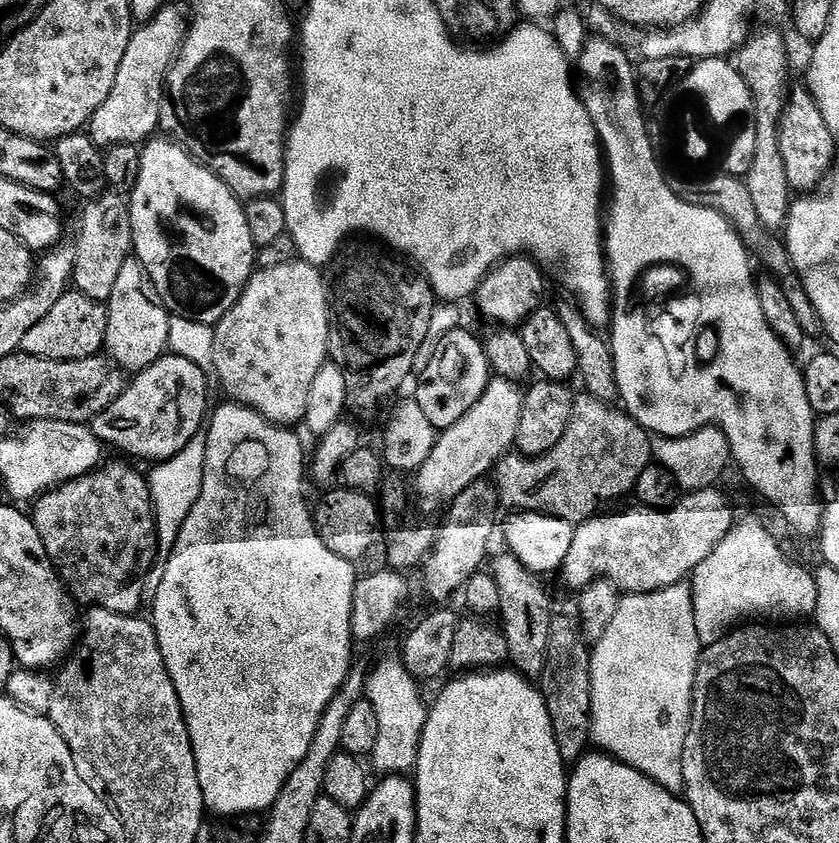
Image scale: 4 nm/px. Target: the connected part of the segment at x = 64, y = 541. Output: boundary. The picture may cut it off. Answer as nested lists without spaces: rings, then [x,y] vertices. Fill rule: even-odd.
[[[108,464],[96,469],[94,472],[87,472],[84,476],[79,476],[73,480],[68,480],[65,484],[57,484],[54,488],[49,488],[43,496],[39,497],[31,505],[30,515],[36,524],[38,534],[48,551],[48,557],[56,565],[56,571],[60,573],[60,579],[64,581],[67,591],[71,593],[77,601],[85,600],[85,605],[94,608],[105,608],[111,612],[117,612],[123,616],[135,616],[144,604],[144,591],[148,588],[148,575],[152,572],[152,567],[156,564],[156,552],[160,548],[160,537],[156,530],[156,510],[152,503],[152,489],[149,481],[144,480],[144,476],[136,468],[131,468],[128,464]]]

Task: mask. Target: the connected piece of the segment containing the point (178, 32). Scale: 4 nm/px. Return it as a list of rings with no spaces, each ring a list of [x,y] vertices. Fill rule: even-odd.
[[[170,4],[163,5],[145,24],[133,31],[130,45],[128,45],[126,54],[119,64],[118,78],[111,88],[110,94],[102,106],[94,113],[88,123],[88,132],[92,140],[95,141],[97,147],[106,148],[106,146],[114,146],[116,144],[124,144],[120,146],[132,146],[128,144],[139,145],[147,141],[155,132],[153,132],[160,120],[162,114],[162,100],[165,101],[167,89],[167,77],[171,73],[171,68],[175,63],[176,57],[180,52],[180,45],[183,44],[185,35],[188,31],[189,21],[186,19],[186,12],[180,8],[176,8]]]

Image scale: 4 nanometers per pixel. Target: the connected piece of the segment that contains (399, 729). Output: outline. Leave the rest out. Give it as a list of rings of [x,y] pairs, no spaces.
[[[390,656],[384,659],[365,681],[365,695],[371,702],[373,716],[376,718],[377,731],[374,736],[372,753],[370,758],[374,760],[375,768],[381,775],[406,774],[415,769],[417,758],[420,756],[421,738],[424,734],[428,708],[420,694],[421,685],[416,677],[412,676],[399,656]]]

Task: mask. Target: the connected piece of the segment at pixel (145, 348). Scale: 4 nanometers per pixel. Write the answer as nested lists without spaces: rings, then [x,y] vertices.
[[[120,292],[112,301],[107,301],[108,325],[104,335],[106,352],[121,368],[129,373],[143,372],[155,360],[169,351],[169,336],[172,324],[168,316],[155,304],[148,300],[144,292]]]

